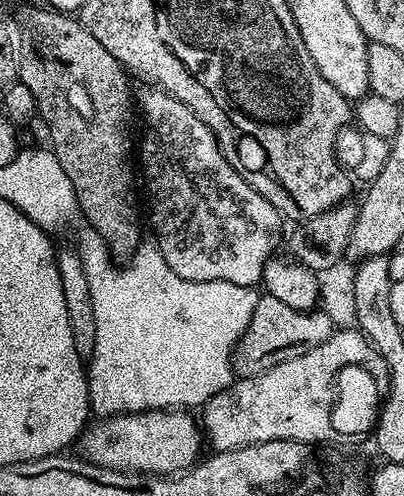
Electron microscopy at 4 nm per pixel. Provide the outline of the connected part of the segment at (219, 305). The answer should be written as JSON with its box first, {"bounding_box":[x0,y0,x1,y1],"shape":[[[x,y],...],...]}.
{"bounding_box":[75,227,259,419],"shape":[[[88,227],[82,229],[82,233],[77,237],[75,252],[83,263],[83,271],[87,277],[87,287],[91,287],[91,307],[95,311],[95,351],[87,361],[89,408],[92,416],[97,419],[104,419],[106,417],[118,417],[124,413],[146,413],[152,409],[185,409],[186,407],[193,407],[189,405],[201,407],[204,406],[206,401],[210,401],[216,393],[233,384],[235,380],[233,348],[239,343],[239,339],[247,331],[247,327],[251,323],[251,315],[255,311],[255,303],[259,296],[258,290],[254,286],[240,285],[239,283],[179,279],[179,275],[175,275],[175,271],[171,271],[171,267],[167,267],[163,255],[157,250],[156,244],[153,243],[138,245],[132,257],[118,267],[110,254],[109,248],[103,243],[101,236]]]}

